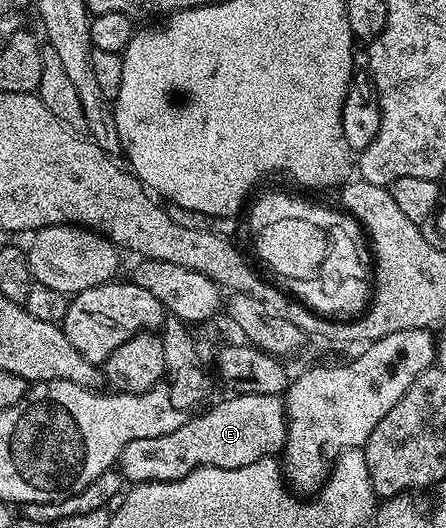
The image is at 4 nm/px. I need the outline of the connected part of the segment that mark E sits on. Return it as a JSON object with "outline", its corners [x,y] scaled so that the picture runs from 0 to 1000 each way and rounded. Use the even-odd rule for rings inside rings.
{"outline":[[[520,744],[516,752],[448,792],[422,790],[397,818],[280,841],[262,877],[267,896],[294,917],[395,913],[453,883],[520,890],[623,862],[643,839],[641,759],[621,748]]]}

